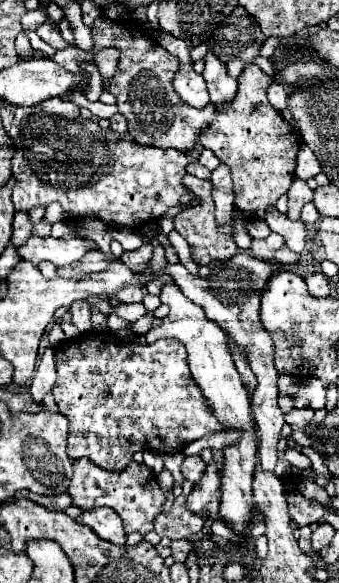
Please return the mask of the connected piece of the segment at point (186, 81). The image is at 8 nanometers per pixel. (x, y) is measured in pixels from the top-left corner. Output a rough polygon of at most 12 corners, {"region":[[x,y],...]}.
{"region":[[183,61],[175,93],[191,107],[205,107],[209,93],[203,75]]}

